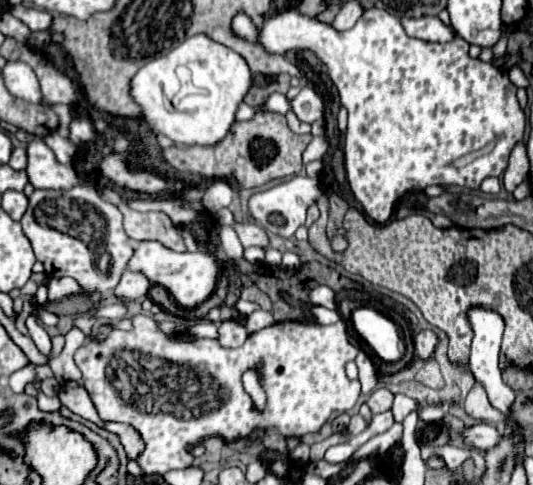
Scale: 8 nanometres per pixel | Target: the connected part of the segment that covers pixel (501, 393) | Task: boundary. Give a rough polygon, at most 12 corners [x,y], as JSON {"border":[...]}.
{"border":[[472,308],[472,374],[490,404],[508,414],[514,390],[498,368],[504,322]]}

